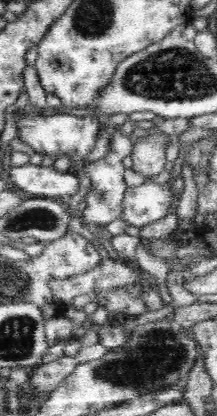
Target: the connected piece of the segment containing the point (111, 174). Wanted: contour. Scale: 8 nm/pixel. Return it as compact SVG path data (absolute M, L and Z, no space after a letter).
M116 131L112 134L111 142L110 148L112 148L112 150L109 150L104 158L86 165L82 172L77 174L78 178L80 178L82 174L88 174L92 184L92 190L89 190L88 194L86 194L85 200L87 202L87 208L83 210L81 217L83 224L95 224L100 228L105 228L106 225L115 218L122 217L122 212L124 212L122 202L126 189L128 188L124 181L124 175L127 173L124 169L124 158L131 155L134 146L129 138L122 136L120 132Z

